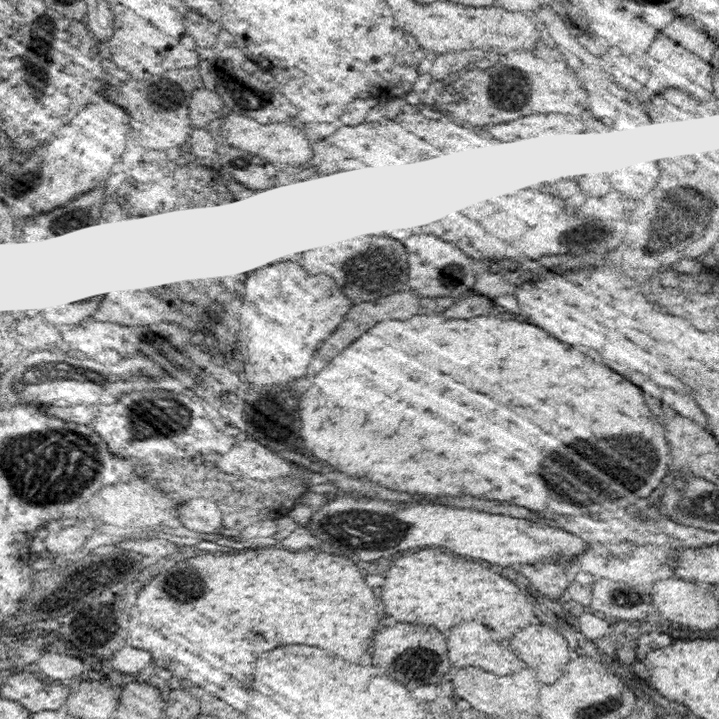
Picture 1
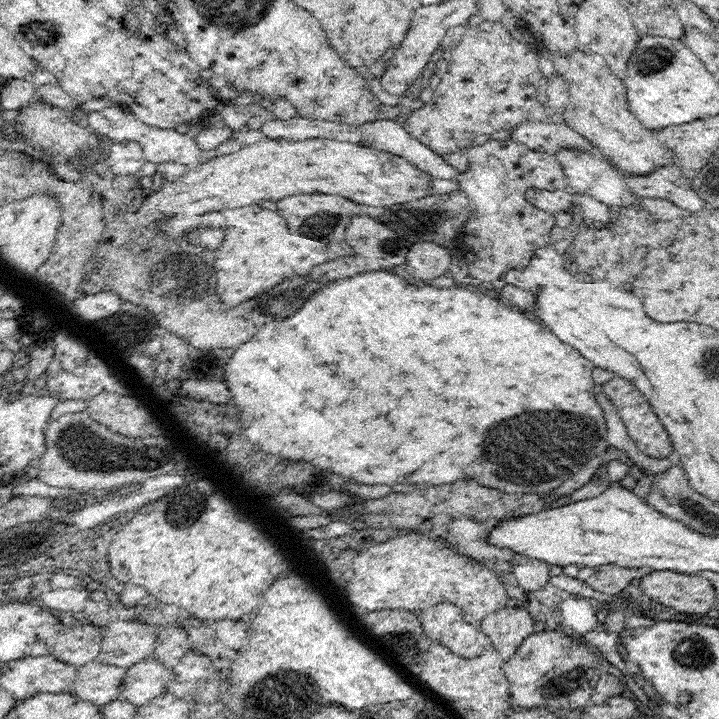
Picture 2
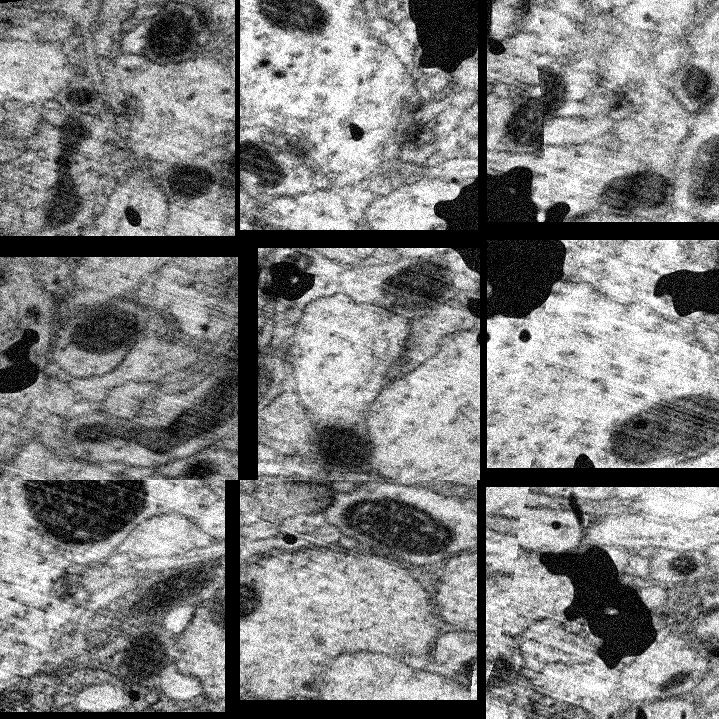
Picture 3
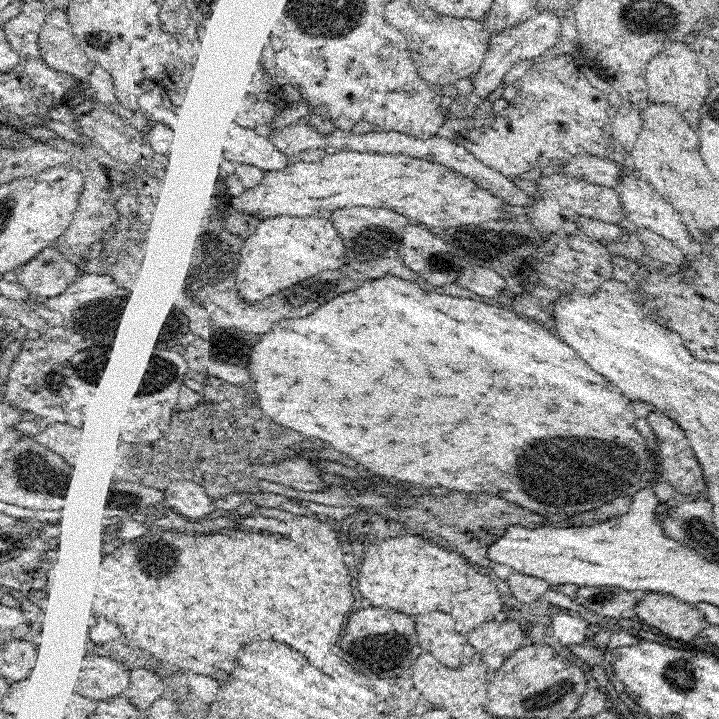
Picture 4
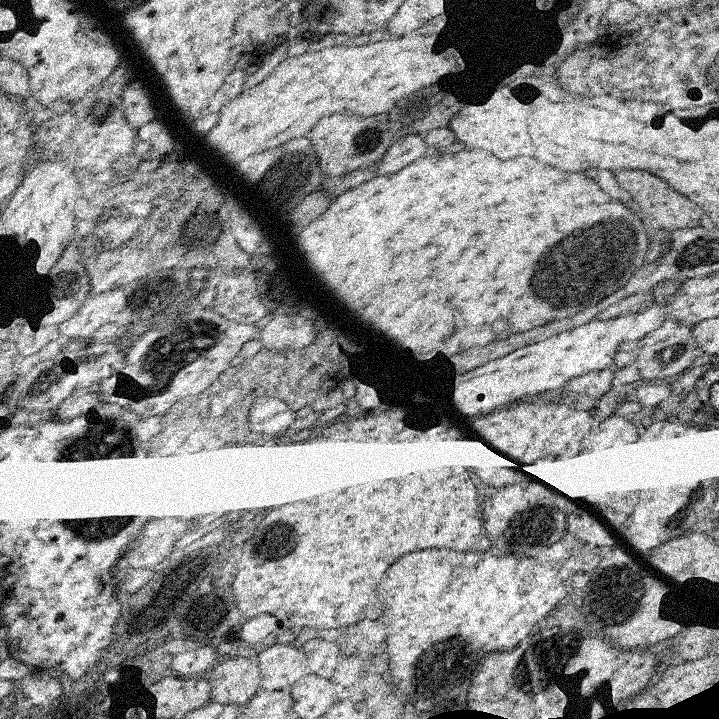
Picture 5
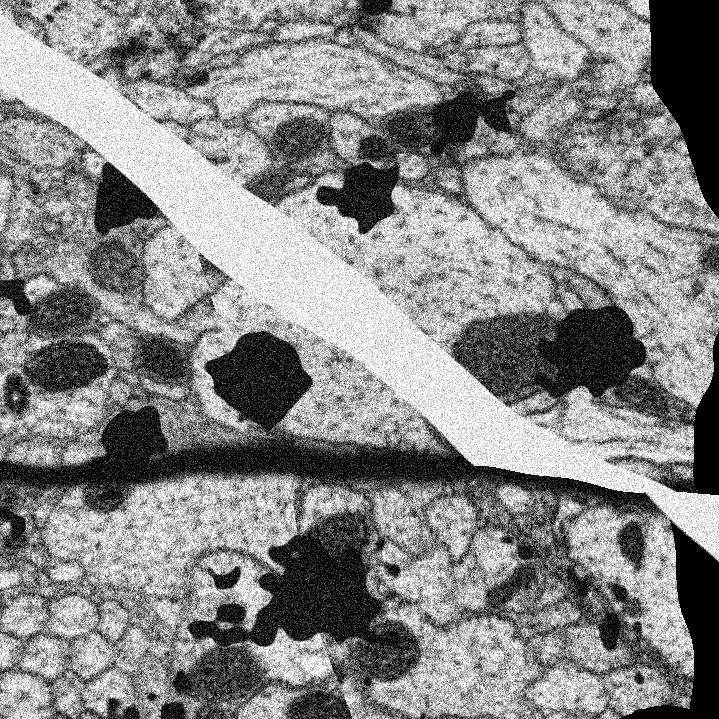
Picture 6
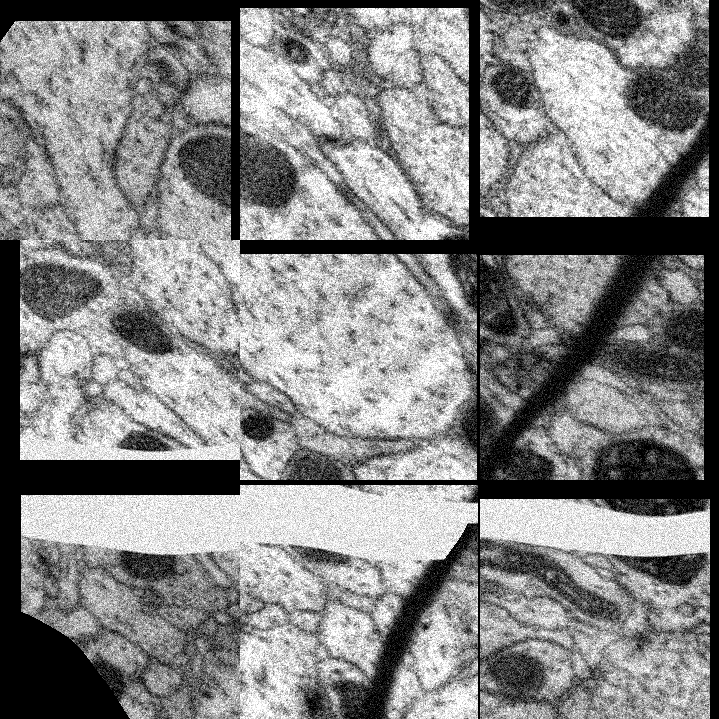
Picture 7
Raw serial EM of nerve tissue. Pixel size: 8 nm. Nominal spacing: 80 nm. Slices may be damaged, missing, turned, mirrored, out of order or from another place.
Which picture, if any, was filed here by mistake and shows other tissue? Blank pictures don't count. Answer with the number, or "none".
none

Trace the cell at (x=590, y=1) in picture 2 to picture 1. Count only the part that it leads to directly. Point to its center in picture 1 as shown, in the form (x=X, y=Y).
(x=680, y=59)

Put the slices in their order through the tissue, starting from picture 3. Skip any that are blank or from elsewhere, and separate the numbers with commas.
3, 7, 1, 5, 6, 4, 2

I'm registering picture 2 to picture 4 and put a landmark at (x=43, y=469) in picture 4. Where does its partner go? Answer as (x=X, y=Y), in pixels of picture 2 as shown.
(x=92, y=449)

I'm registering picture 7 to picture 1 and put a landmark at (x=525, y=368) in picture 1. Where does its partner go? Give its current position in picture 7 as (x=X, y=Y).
(x=250, y=309)

